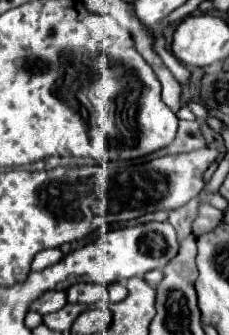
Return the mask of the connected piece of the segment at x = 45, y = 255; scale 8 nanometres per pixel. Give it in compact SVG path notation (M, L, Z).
M44 249L38 255L34 255L32 259L32 271L42 271L54 263L58 263L62 259L62 251L60 249Z

